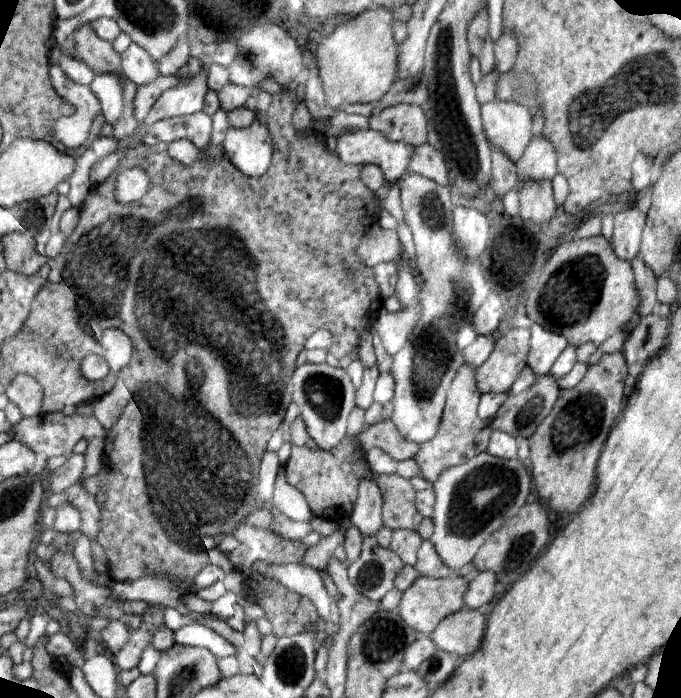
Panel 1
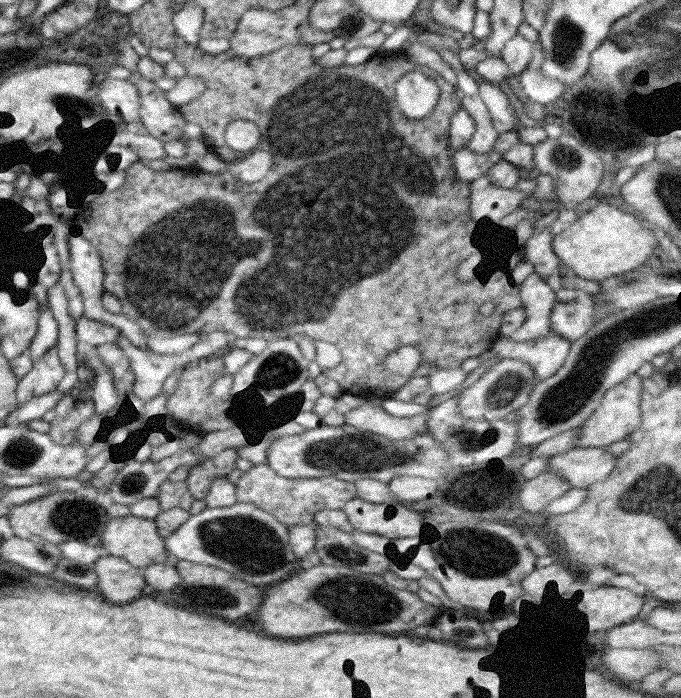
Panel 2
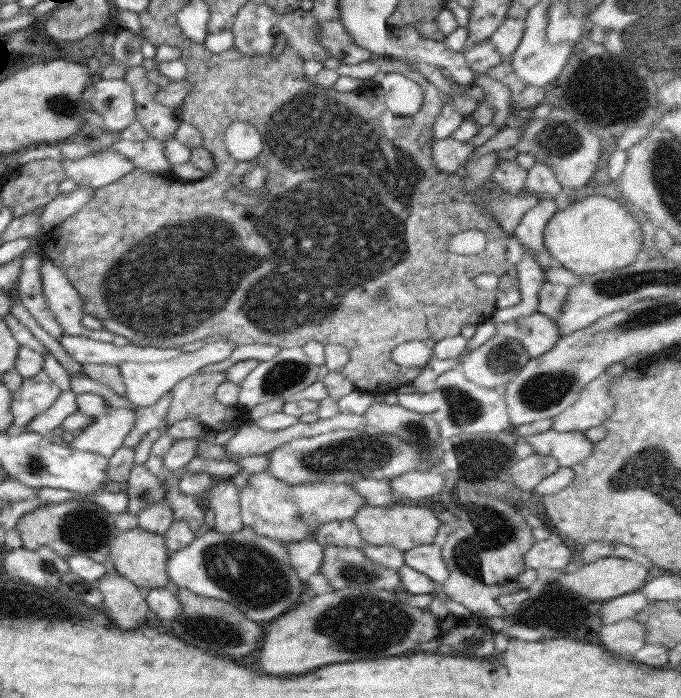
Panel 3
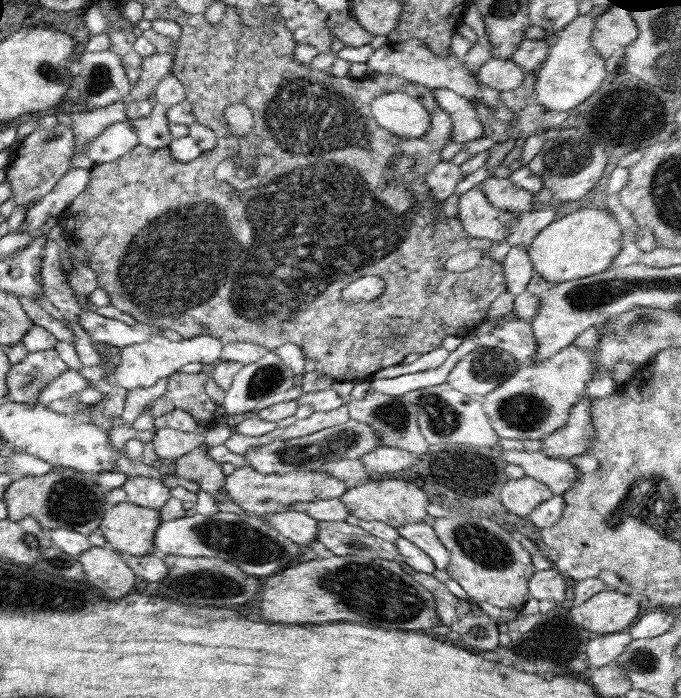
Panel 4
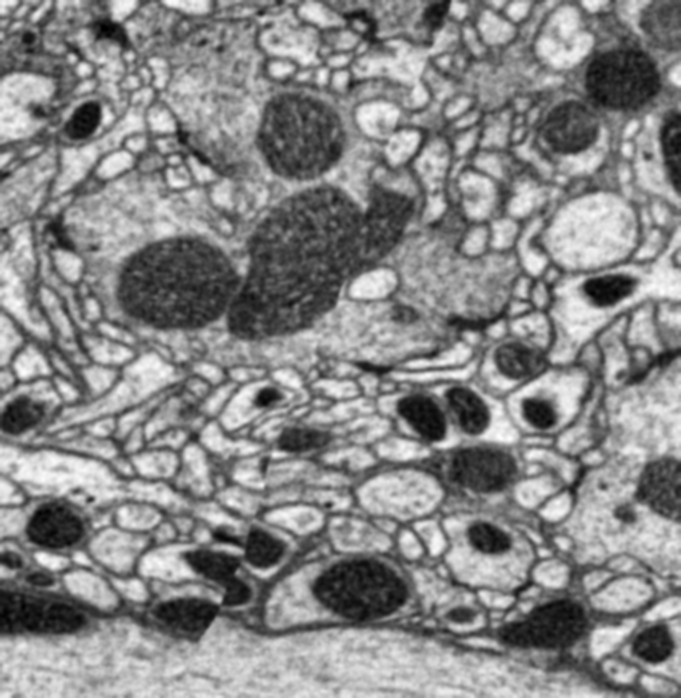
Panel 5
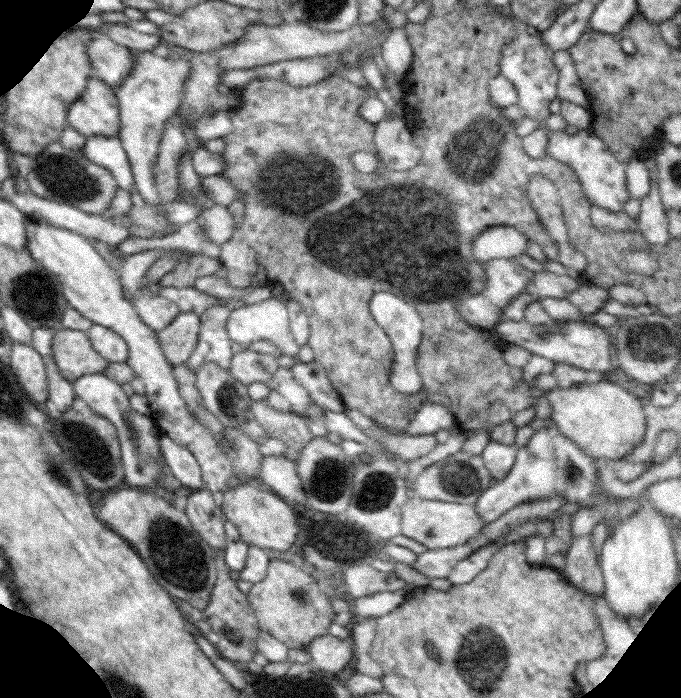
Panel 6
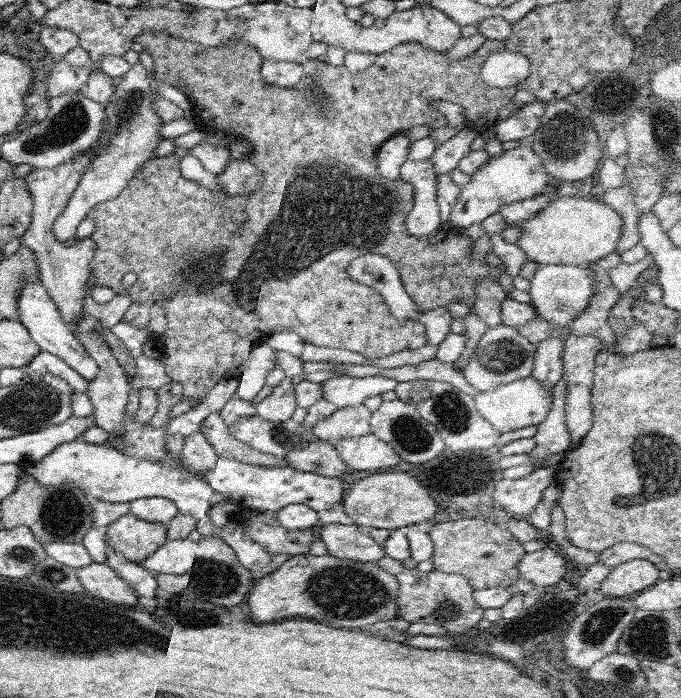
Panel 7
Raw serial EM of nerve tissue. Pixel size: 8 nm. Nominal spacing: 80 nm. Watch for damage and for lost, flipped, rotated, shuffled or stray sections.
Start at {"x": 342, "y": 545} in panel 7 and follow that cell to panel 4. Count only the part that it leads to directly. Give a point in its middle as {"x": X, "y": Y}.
{"x": 346, "y": 539}

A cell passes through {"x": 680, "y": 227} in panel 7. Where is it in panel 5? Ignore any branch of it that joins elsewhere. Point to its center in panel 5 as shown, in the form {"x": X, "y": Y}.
{"x": 582, "y": 304}

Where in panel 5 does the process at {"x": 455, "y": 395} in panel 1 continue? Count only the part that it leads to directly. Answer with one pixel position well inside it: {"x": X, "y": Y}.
{"x": 250, "y": 504}

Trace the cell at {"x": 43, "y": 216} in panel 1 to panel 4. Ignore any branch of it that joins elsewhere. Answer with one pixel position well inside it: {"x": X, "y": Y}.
{"x": 347, "y": 29}

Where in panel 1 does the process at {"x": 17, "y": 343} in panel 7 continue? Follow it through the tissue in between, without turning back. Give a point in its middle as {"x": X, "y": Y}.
{"x": 181, "y": 670}

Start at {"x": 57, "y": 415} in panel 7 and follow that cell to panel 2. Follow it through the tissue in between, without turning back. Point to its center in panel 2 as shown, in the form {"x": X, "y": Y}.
{"x": 46, "y": 375}

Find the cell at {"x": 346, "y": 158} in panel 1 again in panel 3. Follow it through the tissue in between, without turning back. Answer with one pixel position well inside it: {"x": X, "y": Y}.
{"x": 531, "y": 277}

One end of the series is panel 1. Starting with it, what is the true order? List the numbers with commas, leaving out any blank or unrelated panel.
1, 2, 3, 4, 5, 6, 7

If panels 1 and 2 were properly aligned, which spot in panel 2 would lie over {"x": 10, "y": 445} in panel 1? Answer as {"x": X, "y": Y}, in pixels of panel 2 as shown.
{"x": 140, "y": 91}

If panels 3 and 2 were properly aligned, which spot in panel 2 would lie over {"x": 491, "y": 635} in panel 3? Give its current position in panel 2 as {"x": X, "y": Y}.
{"x": 481, "y": 626}

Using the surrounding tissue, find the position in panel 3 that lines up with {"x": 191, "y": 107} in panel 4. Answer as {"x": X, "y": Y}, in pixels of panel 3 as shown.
{"x": 196, "y": 131}

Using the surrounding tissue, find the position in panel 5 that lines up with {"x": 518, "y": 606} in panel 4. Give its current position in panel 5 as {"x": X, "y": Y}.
{"x": 515, "y": 591}

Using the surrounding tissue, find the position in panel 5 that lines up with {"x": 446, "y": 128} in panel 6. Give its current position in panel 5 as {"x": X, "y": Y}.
{"x": 259, "y": 143}

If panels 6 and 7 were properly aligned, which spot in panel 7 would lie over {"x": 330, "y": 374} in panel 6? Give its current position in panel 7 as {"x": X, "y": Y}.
{"x": 345, "y": 351}

